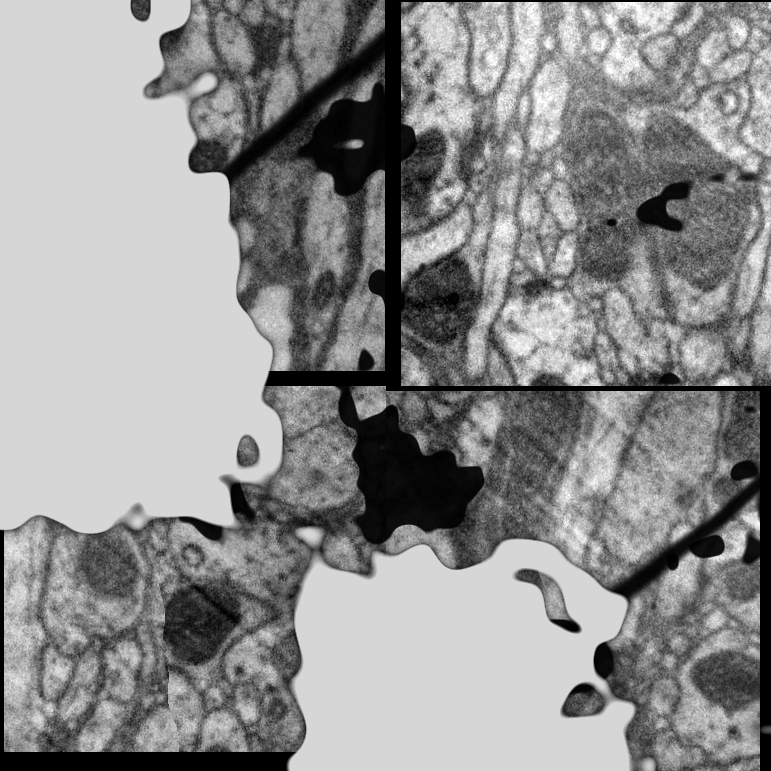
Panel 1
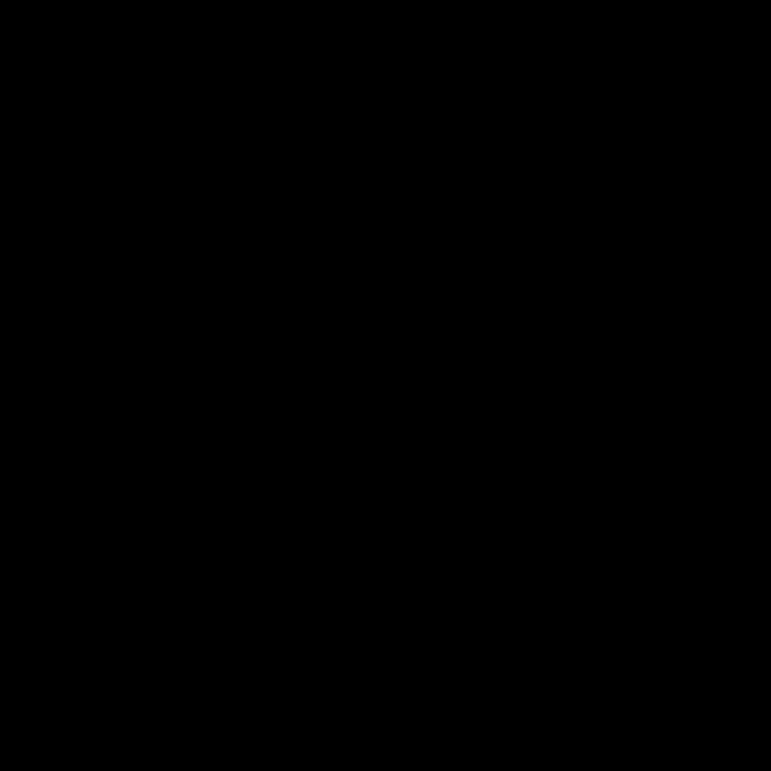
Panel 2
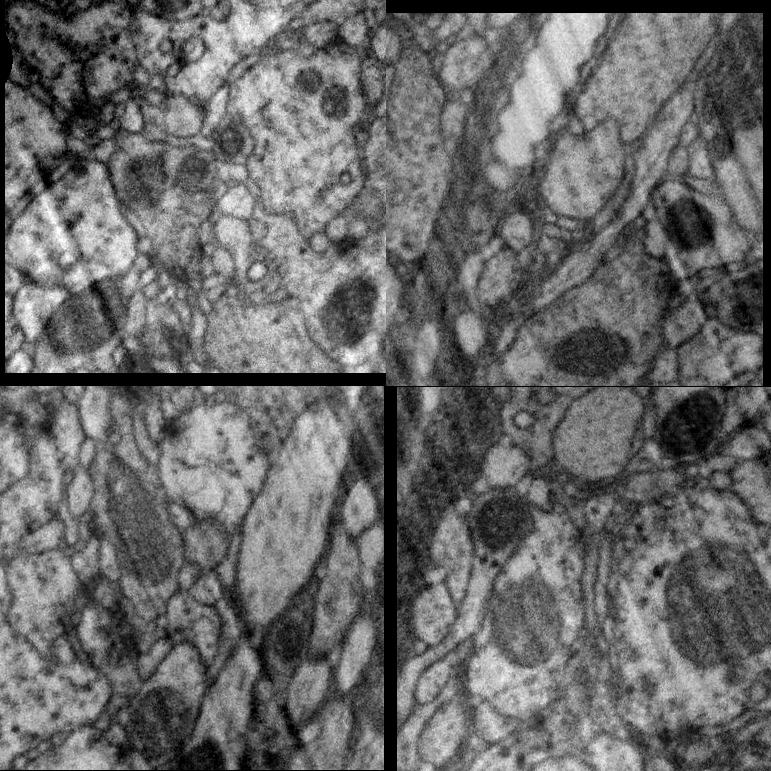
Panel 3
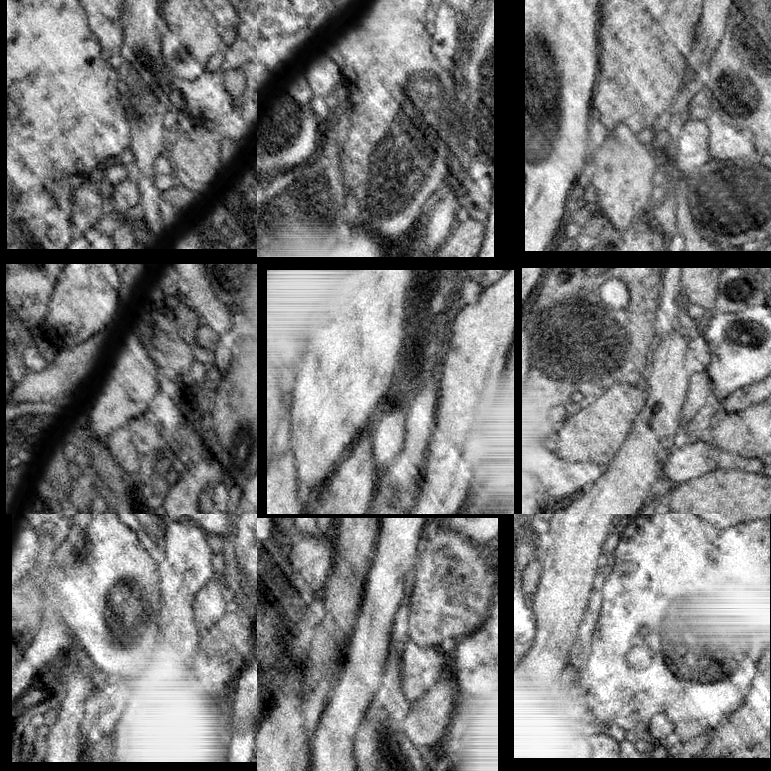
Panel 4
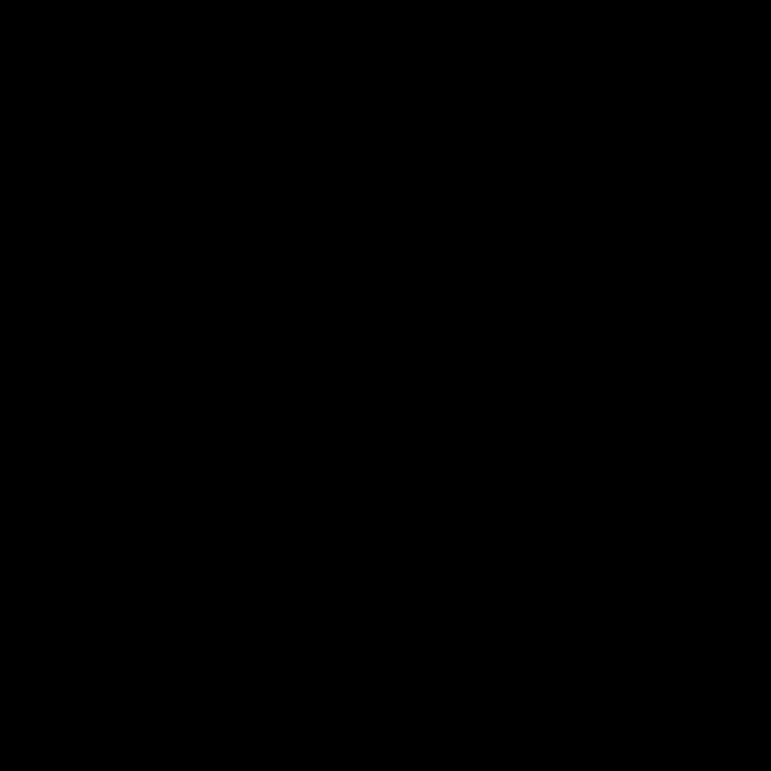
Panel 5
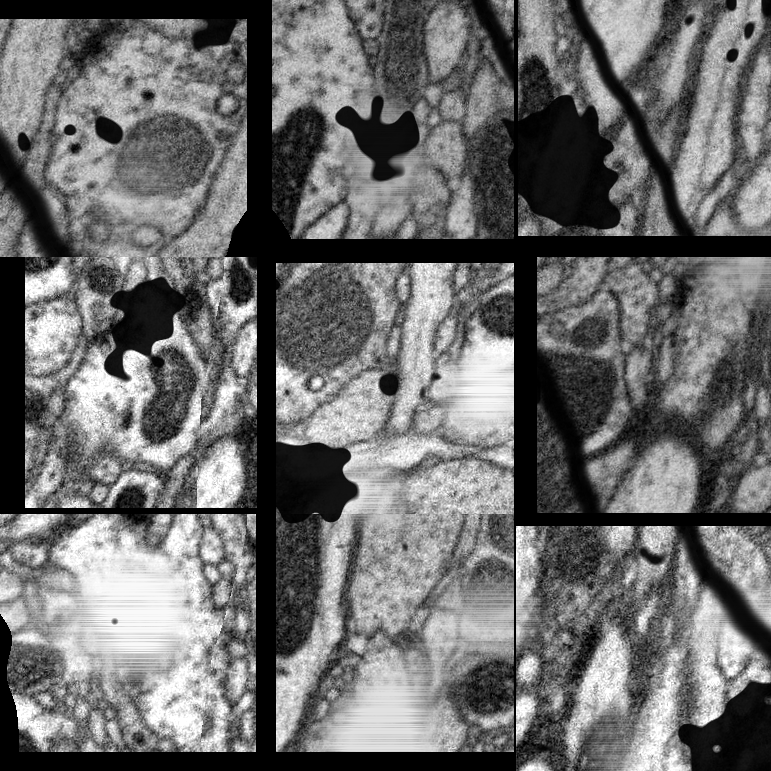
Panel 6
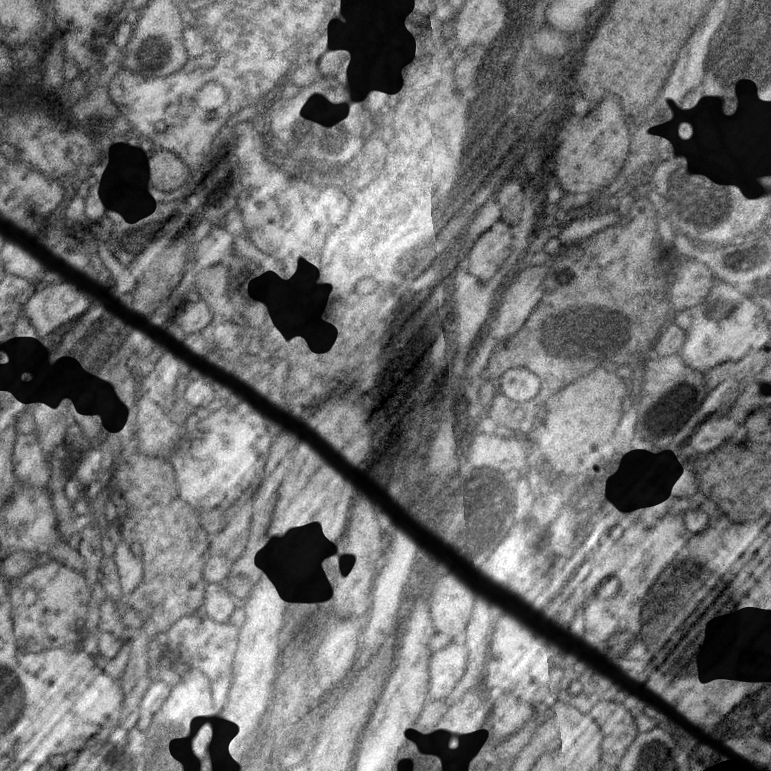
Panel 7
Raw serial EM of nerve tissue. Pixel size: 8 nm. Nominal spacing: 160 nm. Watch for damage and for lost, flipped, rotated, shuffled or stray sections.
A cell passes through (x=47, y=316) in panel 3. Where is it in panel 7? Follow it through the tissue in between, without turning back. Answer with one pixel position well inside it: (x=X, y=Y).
(x=56, y=305)

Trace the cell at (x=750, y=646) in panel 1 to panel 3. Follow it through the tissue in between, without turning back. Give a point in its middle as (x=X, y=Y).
(x=708, y=362)

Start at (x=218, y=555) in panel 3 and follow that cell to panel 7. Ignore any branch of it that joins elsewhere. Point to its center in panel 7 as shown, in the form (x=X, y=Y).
(x=230, y=541)

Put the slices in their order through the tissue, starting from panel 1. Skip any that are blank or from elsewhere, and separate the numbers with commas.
1, 6, 4, 7, 3

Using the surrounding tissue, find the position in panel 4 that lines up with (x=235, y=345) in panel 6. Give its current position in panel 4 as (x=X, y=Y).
(x=190, y=615)

